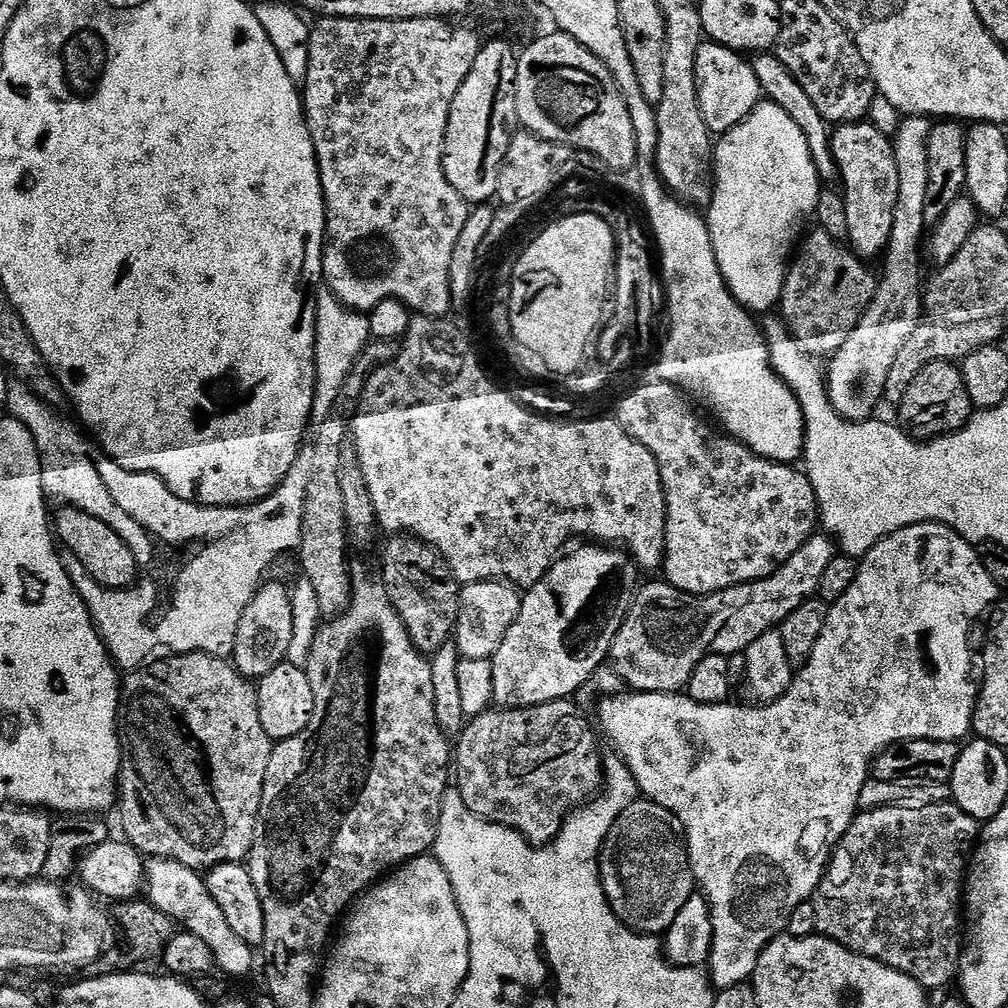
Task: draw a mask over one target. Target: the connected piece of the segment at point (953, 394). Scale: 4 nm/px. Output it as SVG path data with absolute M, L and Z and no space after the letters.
M934 360L925 368L919 369L908 384L904 397L900 400L899 427L914 440L927 442L937 436L946 436L956 432L968 423L974 412L970 394L964 385L963 371L955 363L946 360Z

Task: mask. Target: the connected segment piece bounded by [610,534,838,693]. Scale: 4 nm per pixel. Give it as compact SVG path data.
M814 534L777 572L708 596L691 596L667 582L641 583L613 635L611 671L629 689L638 692L679 693L702 658L731 658L743 653L763 632L773 631L798 606L813 599L820 591L826 566L837 554L831 536Z

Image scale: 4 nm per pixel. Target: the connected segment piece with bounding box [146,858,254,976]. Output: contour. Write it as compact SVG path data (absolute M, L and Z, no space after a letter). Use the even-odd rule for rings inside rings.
M149 859L146 864L146 896L155 908L172 917L177 925L198 934L198 938L210 946L219 971L228 976L244 976L251 970L253 945L242 942L242 938L230 930L230 922L226 922L226 914L222 914L222 906L214 902L208 893L205 877L197 869L187 868L173 860Z

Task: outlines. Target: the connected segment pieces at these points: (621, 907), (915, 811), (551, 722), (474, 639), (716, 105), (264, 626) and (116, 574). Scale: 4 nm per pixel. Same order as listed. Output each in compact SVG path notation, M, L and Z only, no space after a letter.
M637 798L613 821L607 843L616 847L616 868L620 871L621 882L624 883L624 888L605 887L604 893L613 914L634 932L663 933L694 894L692 869L688 867L688 845L682 835L680 821L676 819L674 813L658 806L654 801Z
M921 804L919 806L893 806L891 808L870 808L861 811L846 830L846 834L836 845L832 859L828 861L828 870L822 882L816 887L816 895L812 897L816 915L816 932L838 942L852 952L862 954L866 958L874 958L910 978L914 978L925 990L944 988L957 979L960 971L960 954L962 951L962 893L966 887L966 869L970 864L970 853L978 840L978 821L966 814L955 804Z
M565 698L529 708L489 710L467 721L458 737L460 745L454 748L454 772L456 768L456 784L471 815L515 828L531 843L543 846L560 832L569 812L601 791L602 759L596 753L597 733L594 728L592 733L572 703Z
M483 580L463 585L460 591L460 612L454 616L456 651L466 660L491 660L502 638L520 613L521 593L513 585L498 580Z
M705 42L698 50L696 89L702 118L708 131L713 134L729 132L734 126L747 120L762 100L760 83L751 63L741 53L715 42Z
M261 583L251 602L246 606L238 626L236 637L232 642L230 653L231 663L237 672L248 677L253 682L258 682L274 666L285 663L290 650L291 635L294 633L294 616L291 614L292 599L287 587L280 584Z
M60 506L54 512L54 536L61 545L72 551L72 560L82 562L85 573L102 587L115 590L129 587L137 579L138 565L130 546L106 522L86 514L80 508Z

